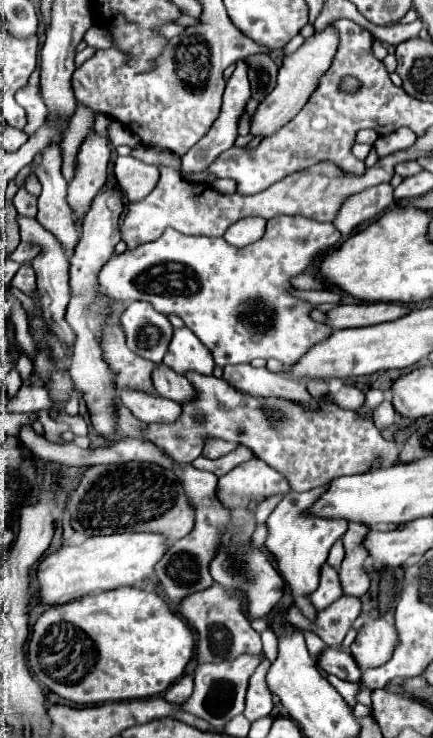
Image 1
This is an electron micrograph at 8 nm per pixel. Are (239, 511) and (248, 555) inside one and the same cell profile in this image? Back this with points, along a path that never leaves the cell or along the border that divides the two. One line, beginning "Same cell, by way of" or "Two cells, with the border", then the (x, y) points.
Same cell, by way of (238, 537)

